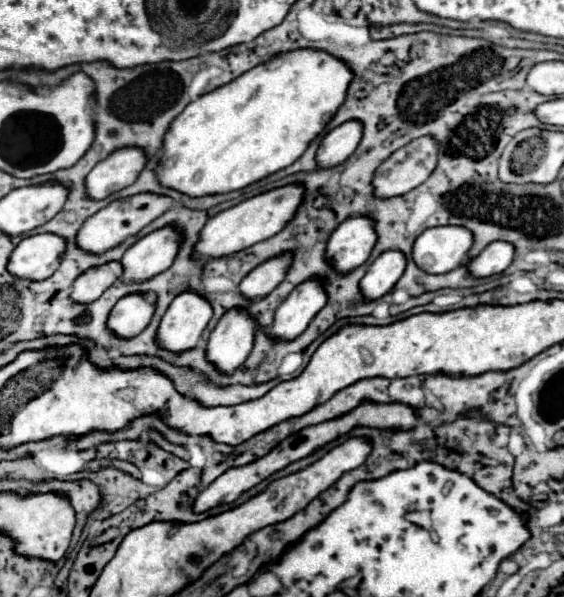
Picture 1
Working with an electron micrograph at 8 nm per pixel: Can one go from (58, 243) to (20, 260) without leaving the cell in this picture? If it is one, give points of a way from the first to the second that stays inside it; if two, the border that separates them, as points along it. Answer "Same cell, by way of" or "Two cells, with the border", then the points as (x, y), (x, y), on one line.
Same cell, by way of (21, 264)

